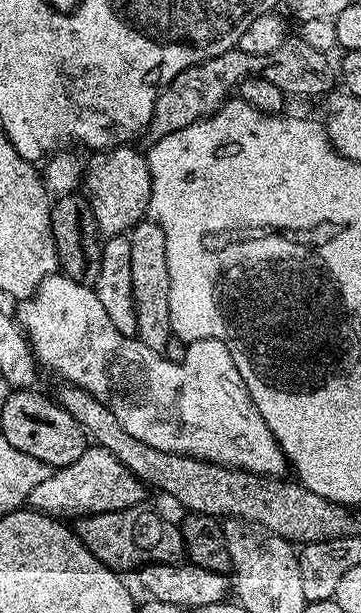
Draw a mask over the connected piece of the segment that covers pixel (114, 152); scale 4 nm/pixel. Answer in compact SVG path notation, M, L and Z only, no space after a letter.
M135 146L109 147L107 151L95 152L92 160L86 163L82 171L82 187L90 209L94 213L96 230L101 236L122 235L132 230L148 214L148 202L152 192L152 178L148 168L148 160L143 154L135 151Z

